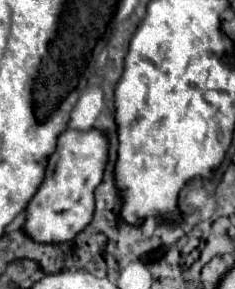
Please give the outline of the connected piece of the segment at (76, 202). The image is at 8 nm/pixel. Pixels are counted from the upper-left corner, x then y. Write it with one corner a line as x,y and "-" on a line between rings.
67,129
59,135
55,153
49,157
45,181
27,205
27,215
21,225
23,233
35,243
65,243
81,233
93,219
93,191
103,181
107,165
107,139
101,131

